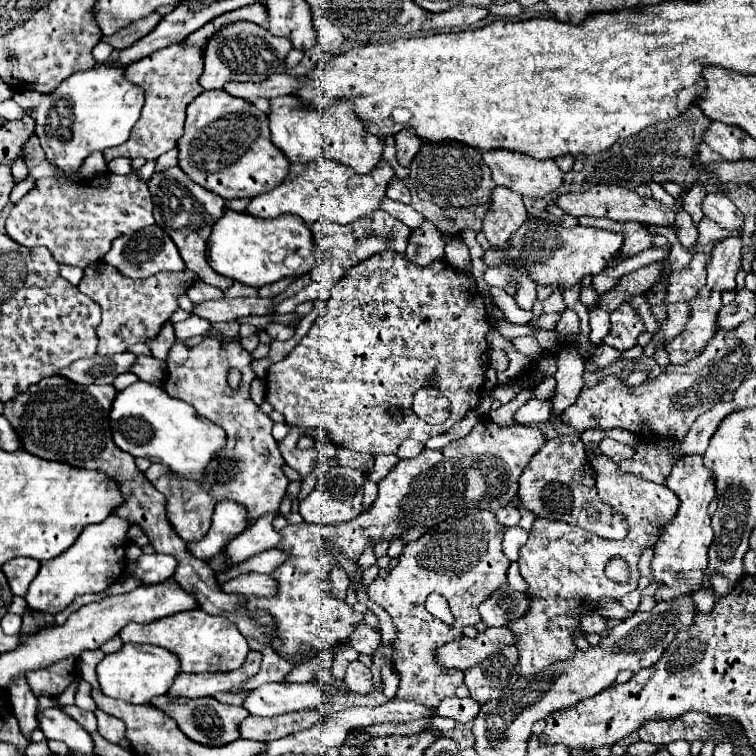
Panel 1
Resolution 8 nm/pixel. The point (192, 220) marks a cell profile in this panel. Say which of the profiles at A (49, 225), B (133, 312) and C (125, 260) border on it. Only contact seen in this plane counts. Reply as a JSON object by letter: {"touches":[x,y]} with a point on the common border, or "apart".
{"A":{"touches":[152,202]},"B":{"touches":[192,272]},"C":{"touches":[173,243]}}

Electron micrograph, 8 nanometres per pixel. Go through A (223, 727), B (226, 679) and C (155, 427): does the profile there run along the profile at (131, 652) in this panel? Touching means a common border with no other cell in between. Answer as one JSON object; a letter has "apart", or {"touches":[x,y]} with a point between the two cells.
{"A":{"touches":[157,696]},"B":{"touches":[171,683]},"C":"apart"}

